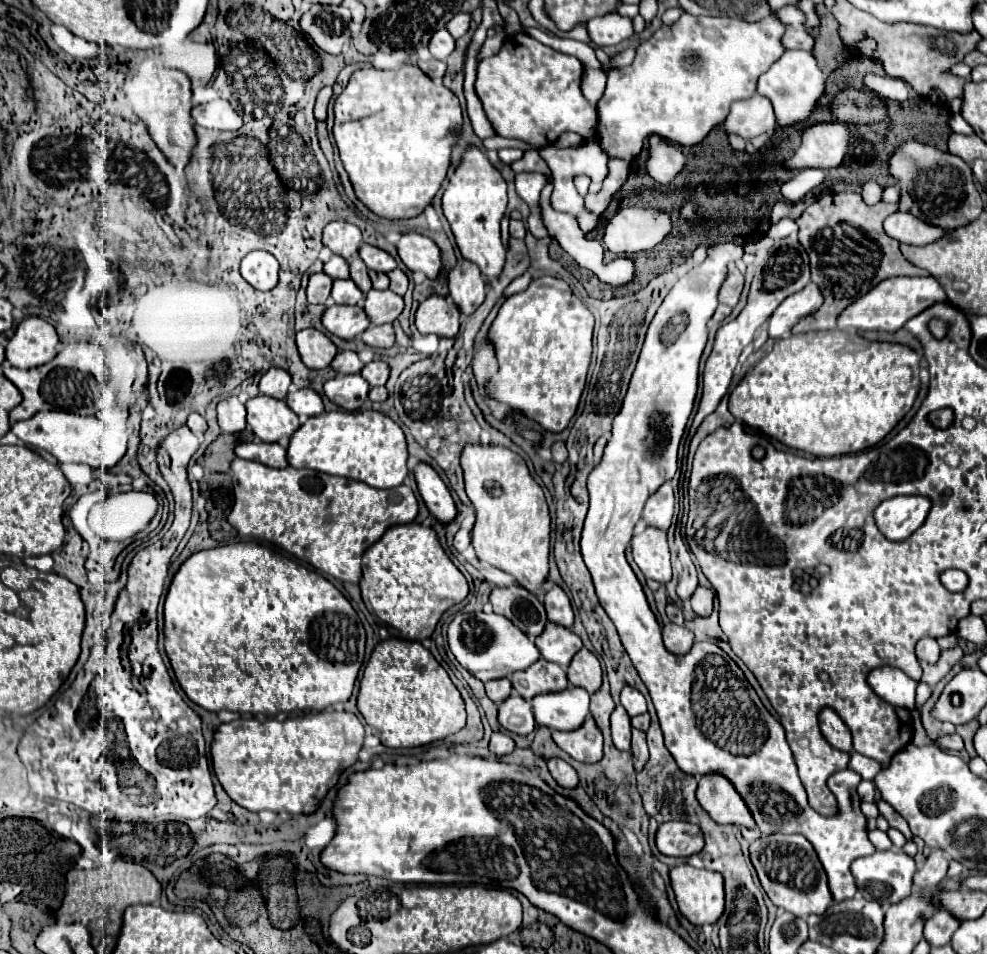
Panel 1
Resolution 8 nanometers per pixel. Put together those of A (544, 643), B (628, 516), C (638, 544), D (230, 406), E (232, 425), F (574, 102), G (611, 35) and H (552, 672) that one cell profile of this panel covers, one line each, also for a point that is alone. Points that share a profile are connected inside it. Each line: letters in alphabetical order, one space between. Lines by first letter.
A
B
C
D E
F
G
H

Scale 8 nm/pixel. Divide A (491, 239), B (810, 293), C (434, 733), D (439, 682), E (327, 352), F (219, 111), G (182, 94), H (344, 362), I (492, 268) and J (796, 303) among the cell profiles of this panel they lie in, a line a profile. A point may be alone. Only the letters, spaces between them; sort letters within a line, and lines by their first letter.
A I
B J
C D
E
F
G
H

